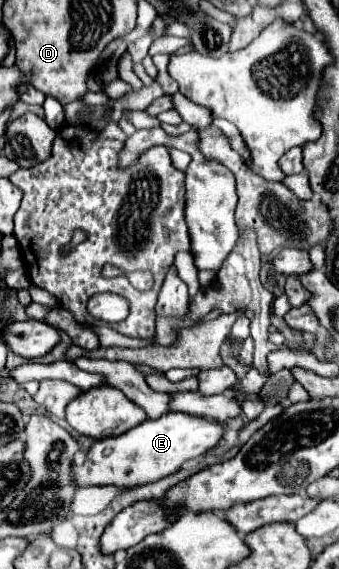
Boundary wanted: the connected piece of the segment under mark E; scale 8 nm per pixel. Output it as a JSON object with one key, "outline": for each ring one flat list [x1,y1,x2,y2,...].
{"outline":[[168,412,156,420,144,420,136,428,122,436,96,442,86,454,82,466,74,466,74,482,78,486,114,484,120,488,136,488,148,482,156,482,168,474,180,470,188,460,194,460,212,450,222,438,222,424,202,416,190,416,186,412]]}

